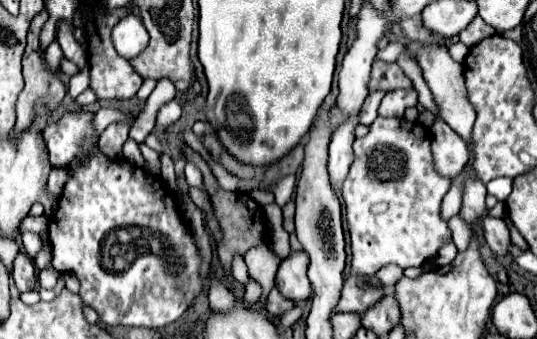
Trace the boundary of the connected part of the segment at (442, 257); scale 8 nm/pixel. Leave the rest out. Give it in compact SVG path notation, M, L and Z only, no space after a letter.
M448 241L448 243L444 243L444 245L440 247L434 263L436 263L436 265L446 265L446 263L450 263L450 261L456 257L456 253L458 253L456 245L454 245L452 241Z

